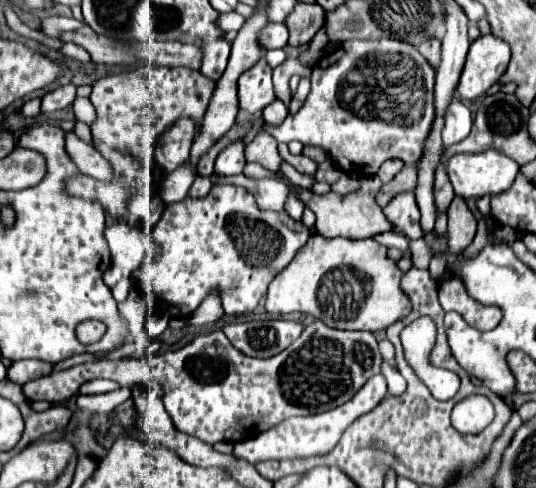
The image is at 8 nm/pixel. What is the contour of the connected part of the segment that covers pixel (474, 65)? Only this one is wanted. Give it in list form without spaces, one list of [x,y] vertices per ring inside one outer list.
[[[477,37],[467,53],[467,61],[457,85],[463,99],[479,99],[505,73],[511,59],[511,49],[499,37]]]

